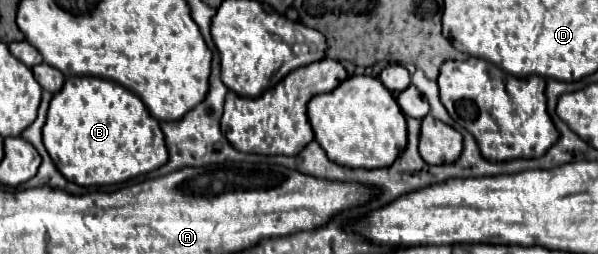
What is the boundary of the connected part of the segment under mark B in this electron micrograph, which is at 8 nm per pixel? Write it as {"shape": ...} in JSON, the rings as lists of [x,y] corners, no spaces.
{"shape":[[[67,77],[59,93],[53,95],[49,103],[47,121],[43,127],[43,143],[57,169],[77,185],[113,185],[125,179],[139,177],[153,169],[159,169],[167,161],[167,147],[159,121],[151,117],[143,101],[129,89],[99,77]]]}

